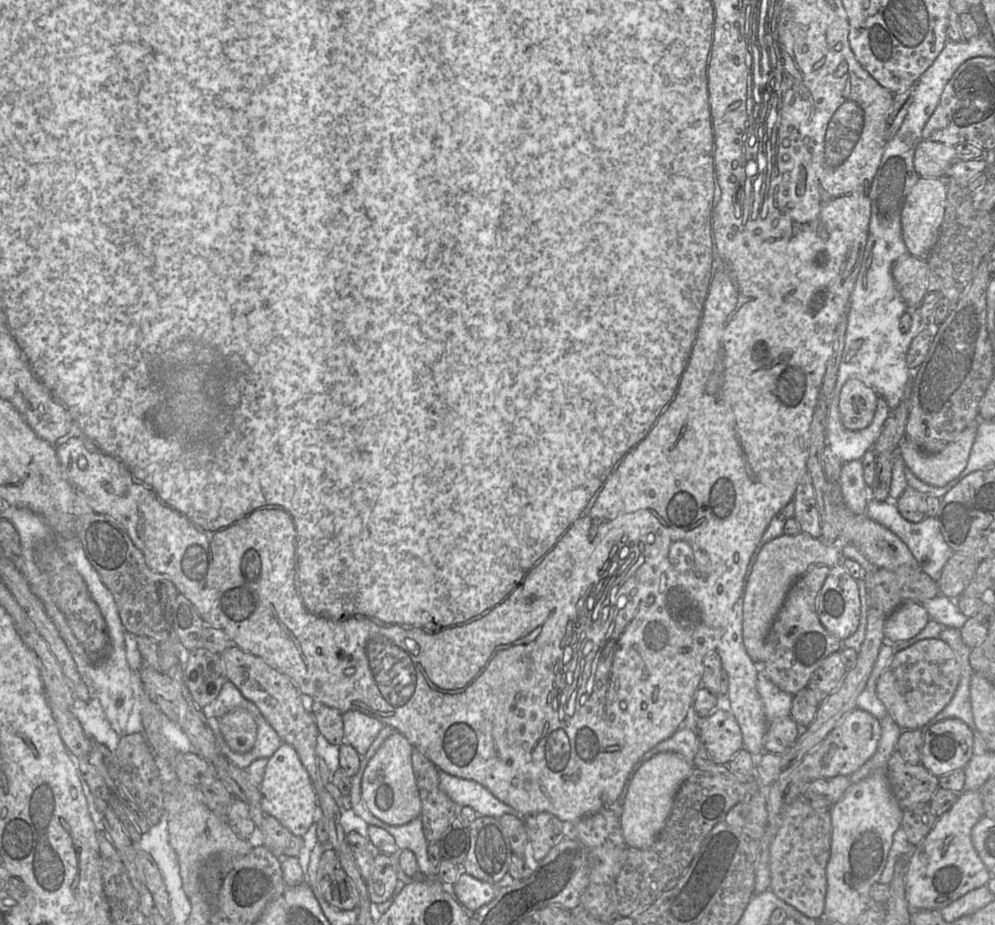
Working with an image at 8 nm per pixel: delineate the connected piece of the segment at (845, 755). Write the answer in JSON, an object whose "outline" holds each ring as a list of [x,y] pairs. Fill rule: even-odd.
{"outline":[[[856,707],[844,716],[815,749],[807,753],[798,764],[793,765],[779,776],[766,798],[768,822],[756,860],[754,895],[770,889],[770,845],[780,827],[784,808],[802,797],[806,786],[811,781],[819,778],[830,779],[838,775],[850,776],[857,771],[875,754],[881,733],[881,720]]]}

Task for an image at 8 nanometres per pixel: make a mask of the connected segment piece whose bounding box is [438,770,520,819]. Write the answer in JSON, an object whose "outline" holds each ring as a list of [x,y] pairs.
{"outline":[[[441,770],[438,775],[441,789],[458,807],[468,806],[479,816],[496,819],[504,814],[520,815],[478,782],[452,776]]]}

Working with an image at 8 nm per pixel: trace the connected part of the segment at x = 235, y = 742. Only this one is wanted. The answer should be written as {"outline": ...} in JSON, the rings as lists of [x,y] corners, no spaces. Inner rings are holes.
{"outline":[[[243,708],[232,709],[219,718],[221,734],[228,747],[238,753],[250,751],[257,739],[257,725]]]}

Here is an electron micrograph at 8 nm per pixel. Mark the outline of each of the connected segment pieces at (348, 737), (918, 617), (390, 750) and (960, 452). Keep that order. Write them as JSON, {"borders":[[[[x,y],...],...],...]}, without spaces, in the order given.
{"borders":[[[[350,710],[342,714],[344,743],[355,748],[359,755],[365,755],[382,730],[384,724],[360,711]]],[[[904,602],[885,620],[886,640],[890,643],[909,640],[919,634],[930,619],[929,613],[921,603]]],[[[394,732],[371,757],[361,779],[361,795],[367,809],[391,826],[405,825],[421,814],[421,799],[411,760],[413,749],[401,733]]],[[[978,424],[967,427],[953,442],[939,453],[927,453],[908,438],[898,446],[898,455],[910,470],[923,482],[942,487],[958,477],[968,463],[976,438]]]]}

